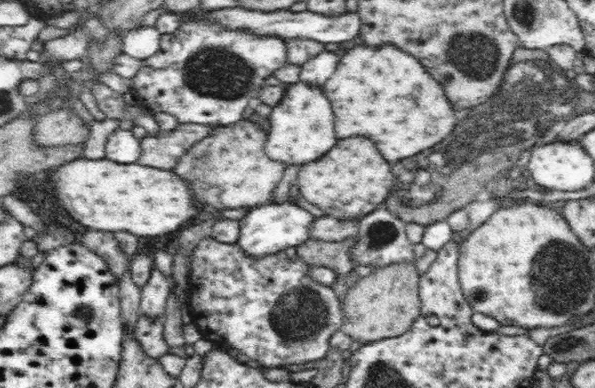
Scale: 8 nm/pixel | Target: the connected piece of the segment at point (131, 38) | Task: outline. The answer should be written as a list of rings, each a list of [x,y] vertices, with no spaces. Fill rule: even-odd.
[[[141,26],[123,35],[121,48],[126,55],[145,60],[159,51],[161,36],[154,27]]]

